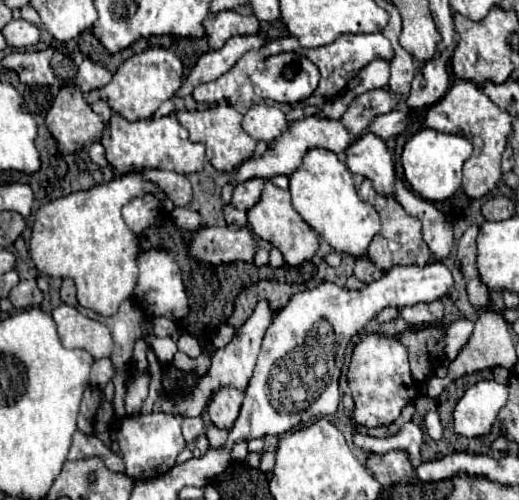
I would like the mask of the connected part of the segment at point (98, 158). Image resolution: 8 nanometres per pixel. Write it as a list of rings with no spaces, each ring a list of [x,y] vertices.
[[[94,141],[94,143],[88,147],[88,155],[90,155],[90,159],[92,159],[96,165],[100,165],[100,167],[106,167],[106,165],[108,165],[108,161],[104,159],[104,147],[102,147],[100,141]]]

